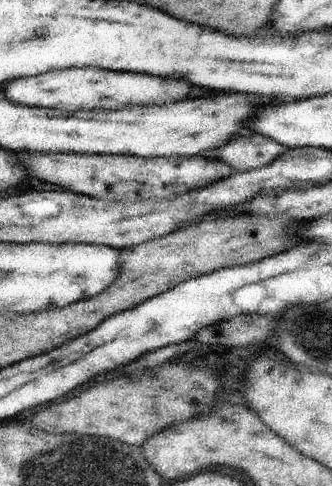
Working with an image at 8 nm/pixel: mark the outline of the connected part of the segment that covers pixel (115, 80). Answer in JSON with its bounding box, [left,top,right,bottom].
[6,68,192,112]

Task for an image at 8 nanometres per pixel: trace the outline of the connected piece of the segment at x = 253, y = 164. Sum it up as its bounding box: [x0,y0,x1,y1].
[204,134,290,173]

